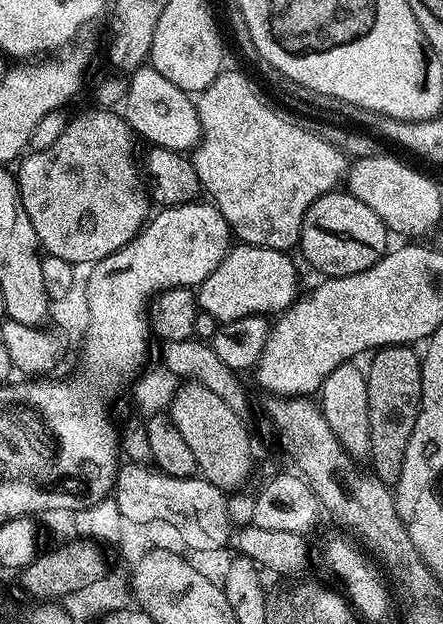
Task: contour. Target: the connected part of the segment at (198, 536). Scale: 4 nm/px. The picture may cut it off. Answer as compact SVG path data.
M129 460L124 464L116 471L114 498L122 515L134 525L162 519L175 526L185 539L185 550L198 553L220 551L231 539L234 524L227 513L228 498L225 490L199 475L171 477L148 463Z

